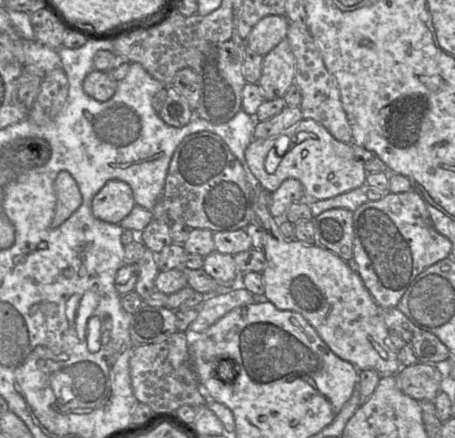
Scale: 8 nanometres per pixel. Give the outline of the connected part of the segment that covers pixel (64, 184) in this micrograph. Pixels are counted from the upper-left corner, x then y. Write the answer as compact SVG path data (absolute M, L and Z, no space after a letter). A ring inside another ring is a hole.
M60 171L55 180L56 209L51 224L52 228L60 226L81 205L82 195L75 179L67 171Z

